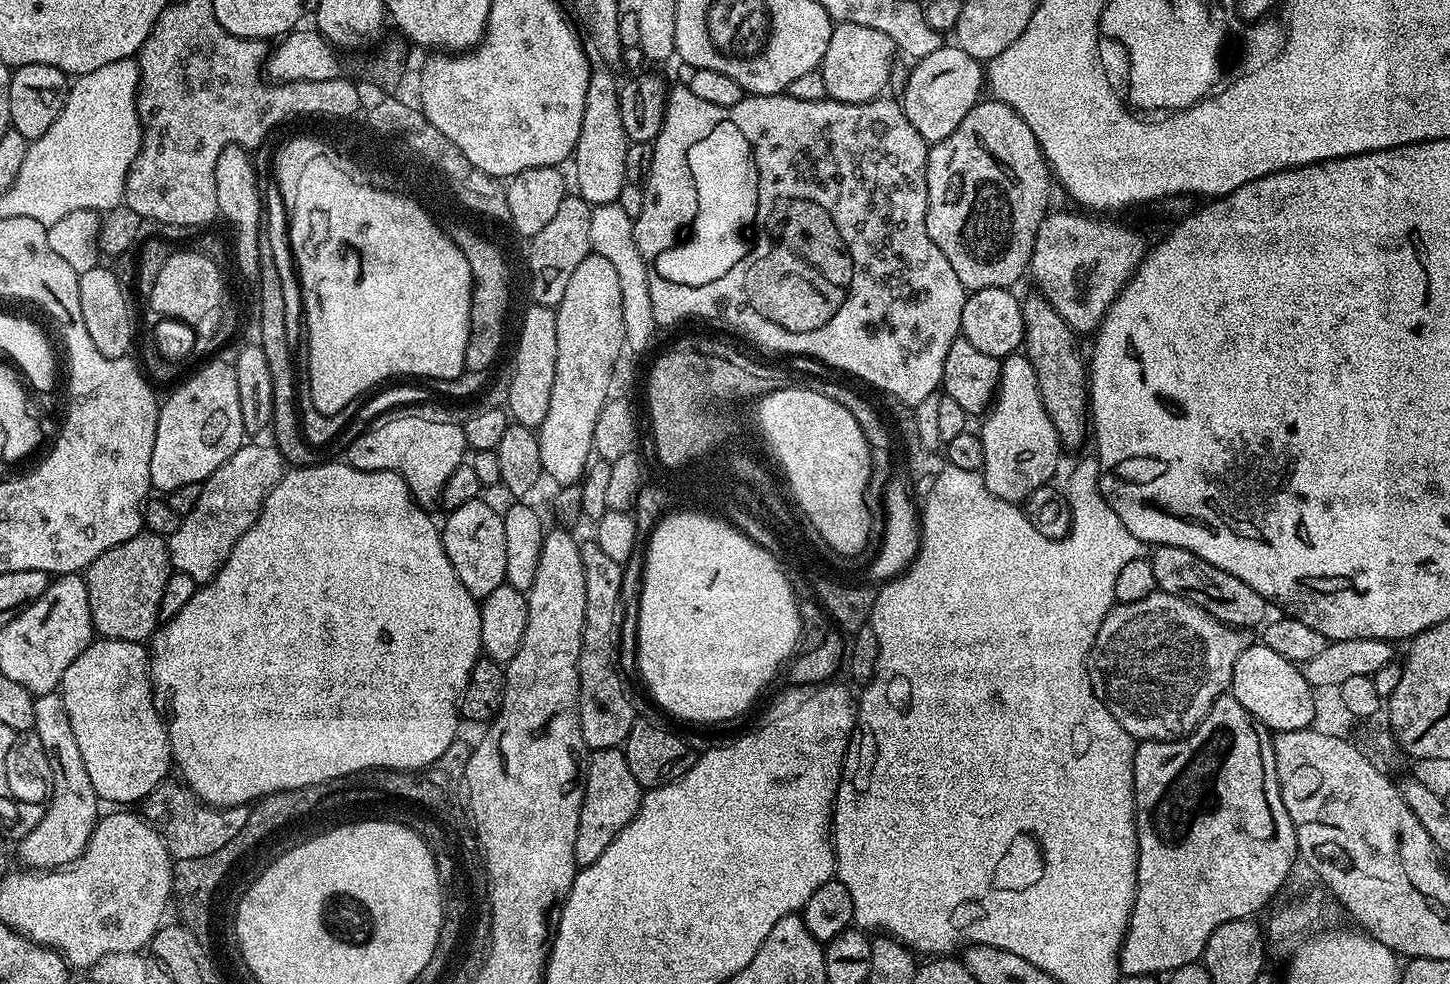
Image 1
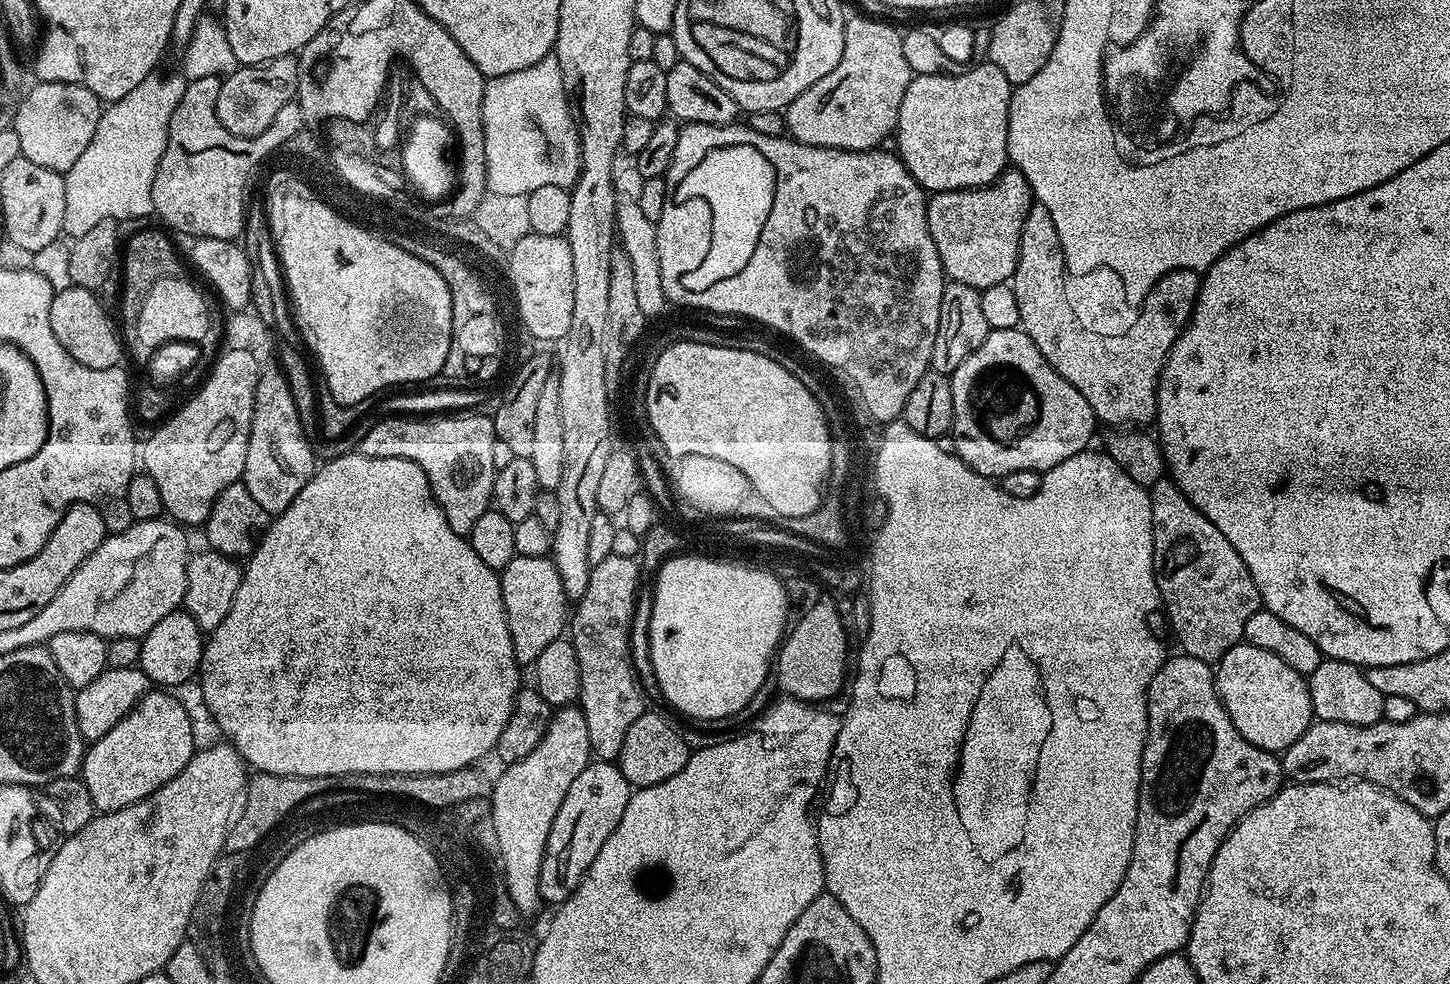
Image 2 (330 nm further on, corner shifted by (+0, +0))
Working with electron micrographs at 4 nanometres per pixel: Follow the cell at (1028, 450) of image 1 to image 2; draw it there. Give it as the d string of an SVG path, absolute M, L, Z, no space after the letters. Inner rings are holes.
M1020 328L991 329L986 342L982 342L982 346L978 346L978 350L974 350L974 354L970 354L970 358L966 358L966 362L962 362L962 366L958 366L958 370L951 373L950 379L954 398L951 435L957 446L955 455L959 456L960 461L968 464L979 476L999 478L1006 474L1014 474L1014 470L1034 470L1043 474L1049 468L1058 466L1058 462L1066 462L1066 458L1074 458L1074 454L1085 451L1091 445L1088 443L1091 442L1096 428L1098 429L1098 421L1090 402L1086 402L1086 398L1082 398L1082 394L1078 394L1078 390L1074 390L1074 386L1070 386L1070 382L1066 382L1066 378L1062 378L1062 374L1058 374L1054 370L1054 366L1050 366L1050 362L1046 362L1046 358L1042 358L1042 350L1038 350L1038 346L1034 346L1032 339Z

